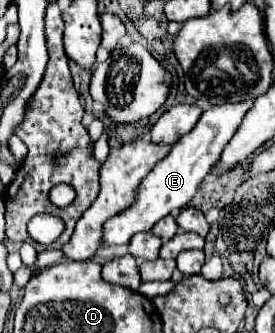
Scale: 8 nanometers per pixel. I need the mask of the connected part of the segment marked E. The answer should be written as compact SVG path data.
M250 101L246 103L224 103L214 105L204 111L196 127L184 135L172 151L166 155L164 161L156 163L156 167L144 177L144 183L140 183L136 191L136 203L128 207L128 211L122 211L120 215L108 219L104 223L104 243L102 247L110 245L128 245L130 239L140 231L150 231L160 219L170 215L176 209L186 207L192 197L198 193L204 177L210 173L210 169L216 165L216 159L220 159L226 143L232 139L234 131L238 129L242 117L252 107Z

